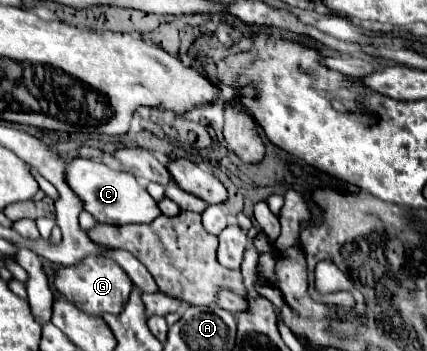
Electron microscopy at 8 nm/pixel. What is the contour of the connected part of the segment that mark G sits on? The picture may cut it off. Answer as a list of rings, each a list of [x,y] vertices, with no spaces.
[[[86,257],[76,265],[68,265],[56,273],[54,285],[58,293],[68,297],[68,301],[74,301],[76,307],[90,315],[102,315],[102,313],[120,313],[124,303],[128,301],[128,293],[132,289],[130,277],[122,271],[118,263],[106,257]]]

